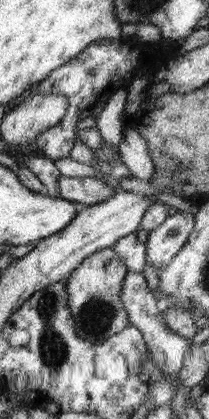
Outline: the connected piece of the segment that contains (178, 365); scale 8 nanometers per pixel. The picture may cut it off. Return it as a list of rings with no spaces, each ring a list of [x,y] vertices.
[[[128,272],[123,282],[120,298],[130,324],[136,326],[144,336],[144,341],[148,346],[149,359],[155,362],[155,365],[161,369],[163,377],[169,379],[175,373],[179,373],[183,369],[183,362],[188,349],[191,347],[190,340],[177,334],[165,324],[165,316],[160,311],[157,298],[151,290],[148,290],[146,279],[142,273]]]

